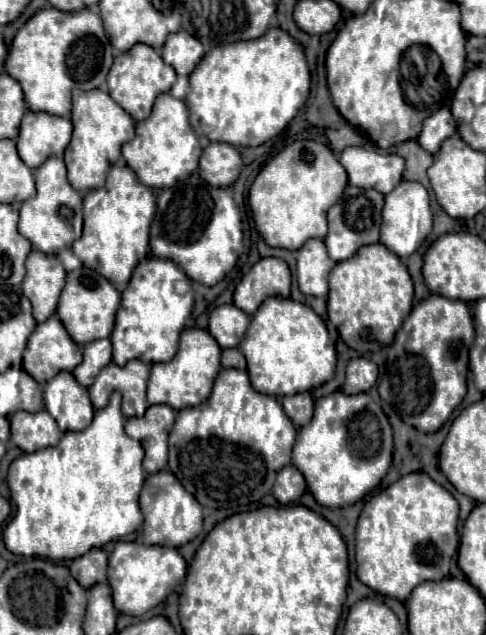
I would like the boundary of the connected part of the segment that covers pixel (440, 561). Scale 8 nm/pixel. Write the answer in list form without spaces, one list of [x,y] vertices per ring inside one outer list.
[[[422,471],[402,475],[394,481],[386,491],[372,495],[356,525],[356,565],[358,579],[370,589],[394,597],[398,601],[406,601],[414,587],[424,581],[438,581],[448,577],[450,559],[458,551],[458,501],[452,497],[448,489],[436,483]]]

